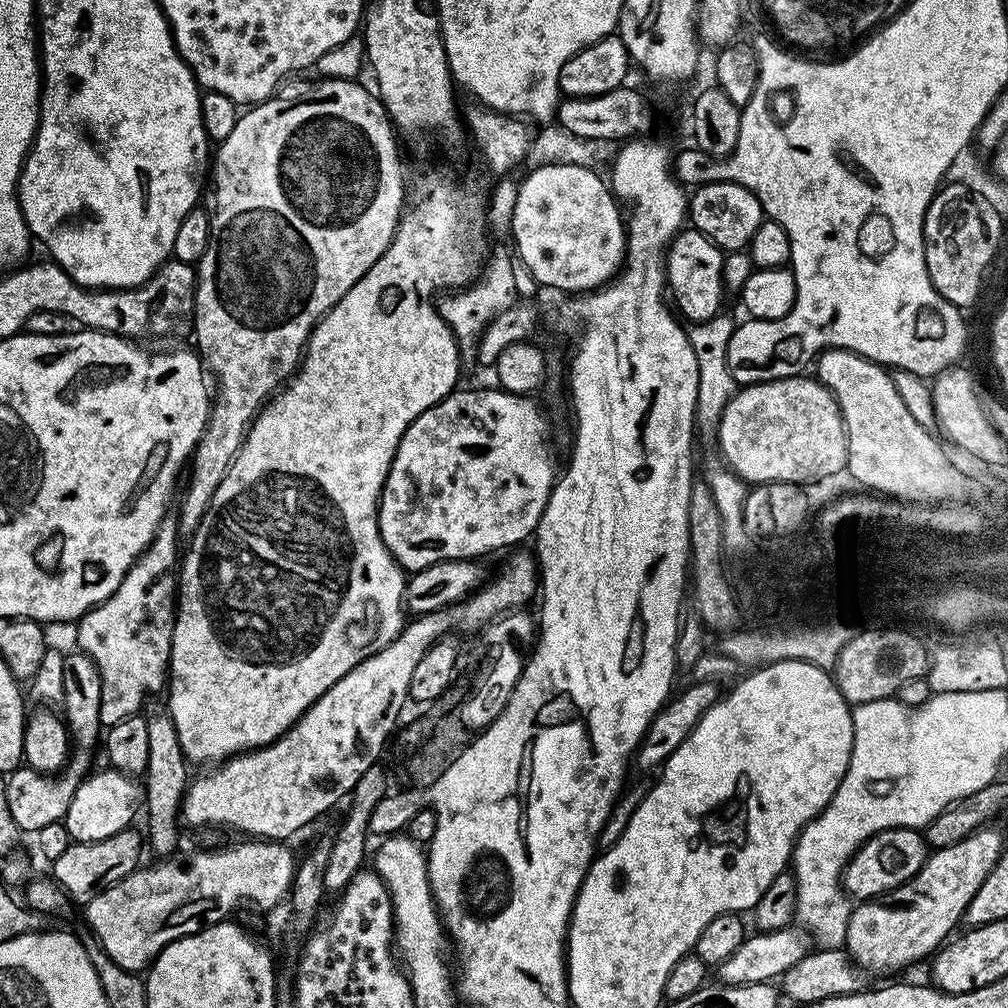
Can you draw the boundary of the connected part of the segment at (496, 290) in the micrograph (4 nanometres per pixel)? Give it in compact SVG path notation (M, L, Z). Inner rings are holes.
M493 247L487 253L486 263L479 276L471 281L472 284L465 292L452 296L449 300L439 301L440 317L450 326L450 330L456 339L456 345L460 348L461 361L475 361L480 336L487 327L494 322L498 314L509 310L512 304L517 303L516 296L516 268L517 261L513 253L504 248ZM513 260L513 261L512 261Z

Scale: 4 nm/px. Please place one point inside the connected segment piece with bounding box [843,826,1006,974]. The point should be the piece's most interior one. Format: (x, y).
(899, 928)

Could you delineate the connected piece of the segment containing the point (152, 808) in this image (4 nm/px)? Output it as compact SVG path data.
M160 698L145 700L142 709L146 722L146 742L150 746L148 767L142 780L142 804L146 812L148 808L147 843L148 840L152 843L152 852L156 858L167 858L177 851L176 843L180 840L182 805L184 793L187 792L190 783L190 775L188 776L190 764L184 751L180 749L178 732L174 730L174 718L170 718L167 703L163 699L156 699Z

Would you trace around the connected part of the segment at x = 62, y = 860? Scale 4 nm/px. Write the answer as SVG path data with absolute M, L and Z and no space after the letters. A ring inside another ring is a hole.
M132 826L123 828L118 834L110 834L110 838L102 838L98 842L70 842L62 855L57 860L51 861L51 879L61 884L73 905L85 906L108 887L121 882L127 875L141 867L142 836L134 829Z

